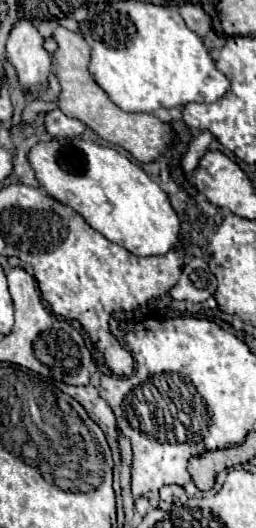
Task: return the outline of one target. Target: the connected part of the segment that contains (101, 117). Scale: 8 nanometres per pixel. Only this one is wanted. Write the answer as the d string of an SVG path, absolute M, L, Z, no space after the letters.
M62 26L56 28L54 38L58 40L58 50L52 56L56 60L56 74L62 86L62 94L58 98L60 110L76 120L82 120L88 128L92 128L100 138L122 146L128 150L138 162L154 162L162 156L166 148L170 148L176 140L176 134L170 124L164 124L160 118L152 114L132 114L116 108L112 100L108 100L108 94L92 80L92 74L88 72L88 60L90 60L90 48L84 36L70 32Z

